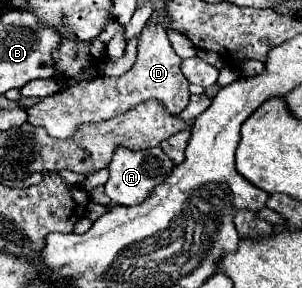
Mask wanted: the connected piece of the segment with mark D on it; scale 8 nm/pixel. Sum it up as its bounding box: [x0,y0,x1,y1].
[26,23,188,139]

